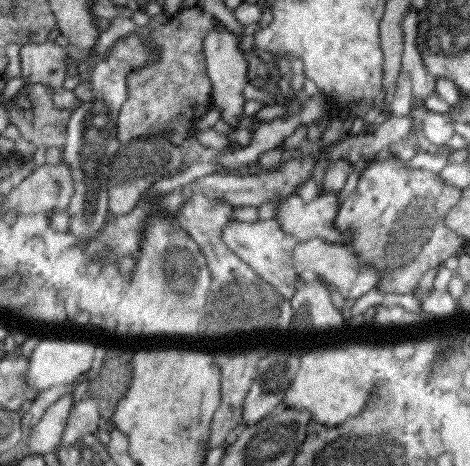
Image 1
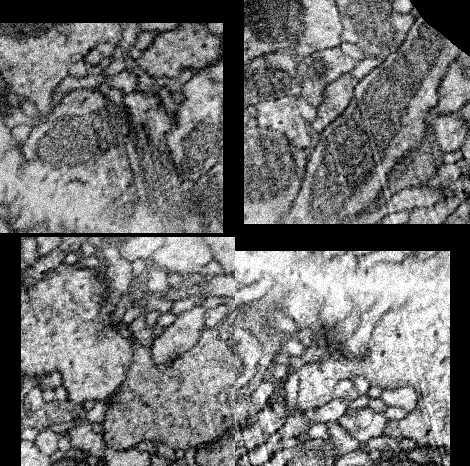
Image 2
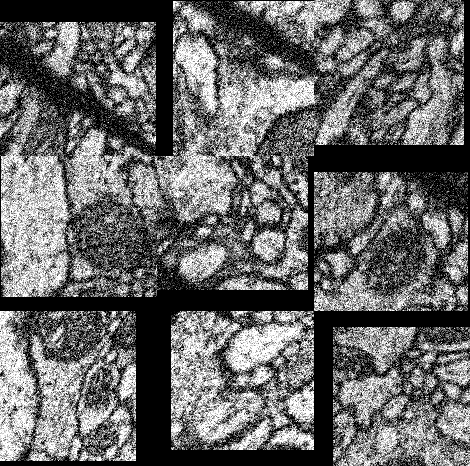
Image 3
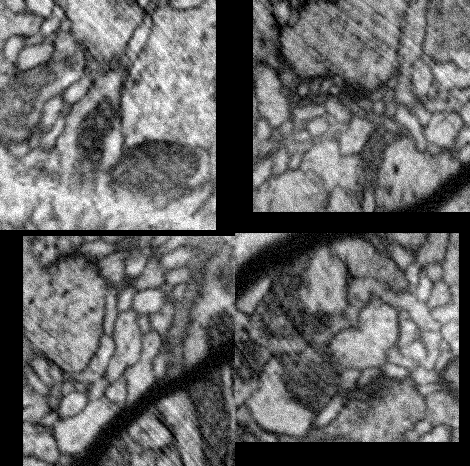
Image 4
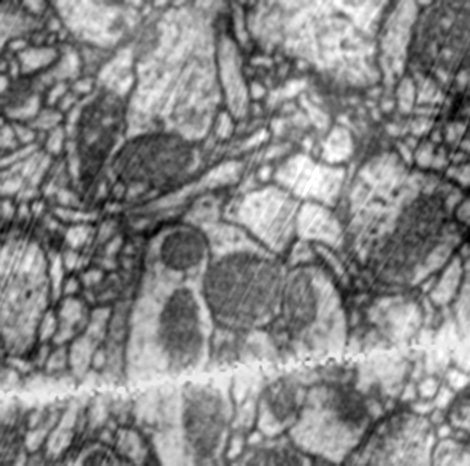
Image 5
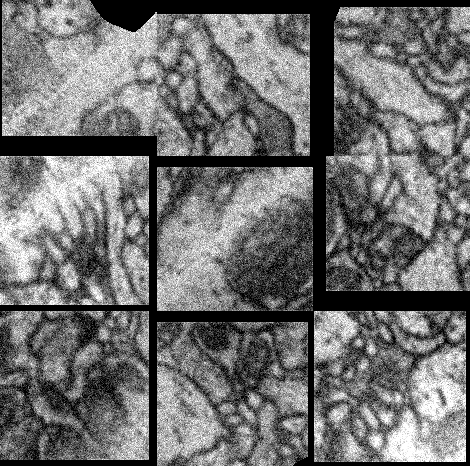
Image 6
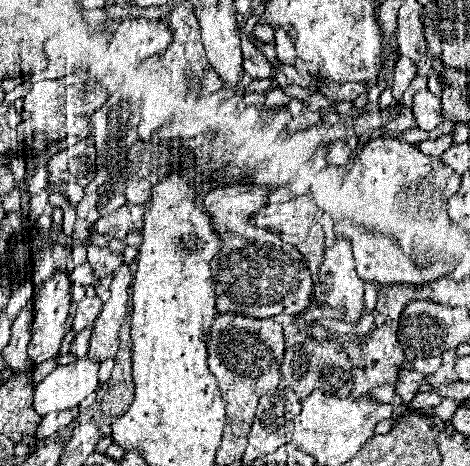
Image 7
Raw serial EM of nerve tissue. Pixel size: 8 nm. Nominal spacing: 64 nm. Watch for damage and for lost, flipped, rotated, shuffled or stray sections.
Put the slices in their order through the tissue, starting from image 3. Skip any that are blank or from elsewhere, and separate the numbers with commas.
3, 6, 7, 1, 5, 4, 2

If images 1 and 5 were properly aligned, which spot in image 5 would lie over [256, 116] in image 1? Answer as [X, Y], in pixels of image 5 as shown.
[256, 89]

